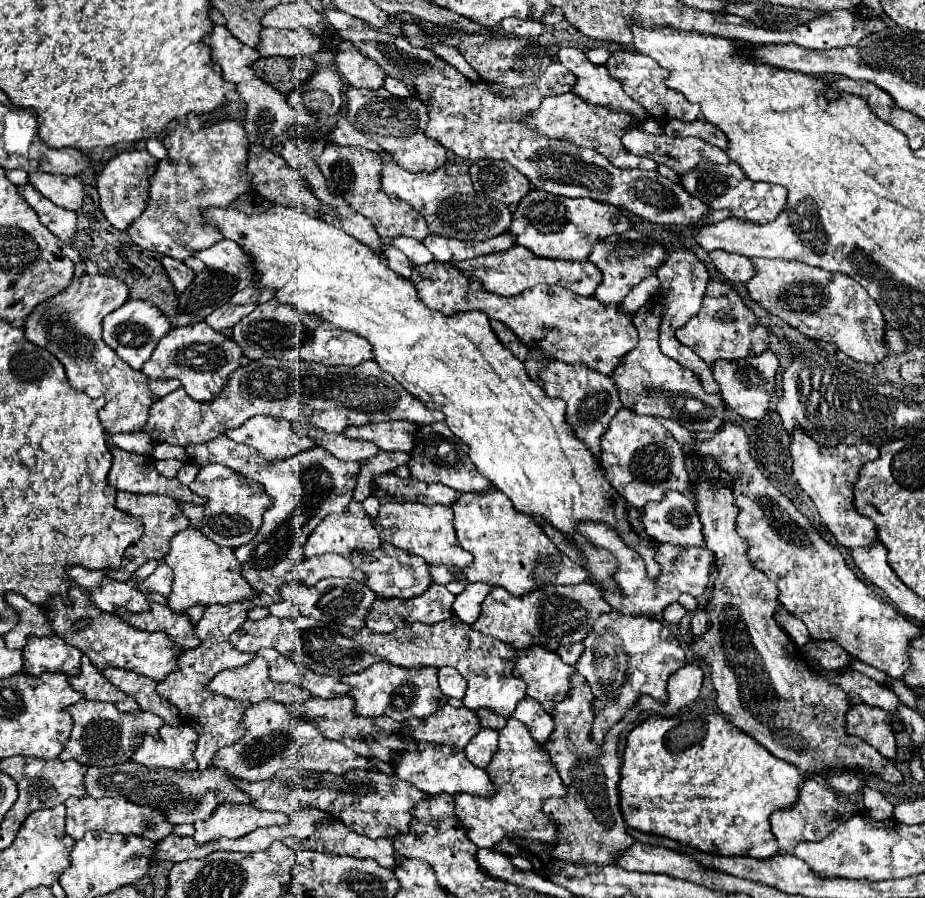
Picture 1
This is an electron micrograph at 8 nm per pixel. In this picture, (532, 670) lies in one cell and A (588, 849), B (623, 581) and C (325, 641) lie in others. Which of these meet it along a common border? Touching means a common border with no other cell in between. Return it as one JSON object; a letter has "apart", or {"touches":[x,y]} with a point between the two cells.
{"A":{"touches":[566,697]},"B":"apart","C":{"touches":[518,676]}}

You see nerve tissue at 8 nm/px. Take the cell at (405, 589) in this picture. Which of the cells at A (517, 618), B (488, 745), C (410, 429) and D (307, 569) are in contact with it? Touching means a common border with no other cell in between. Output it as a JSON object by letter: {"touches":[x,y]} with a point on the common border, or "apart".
{"A":"apart","B":"apart","C":"apart","D":{"touches":[358,568]}}

